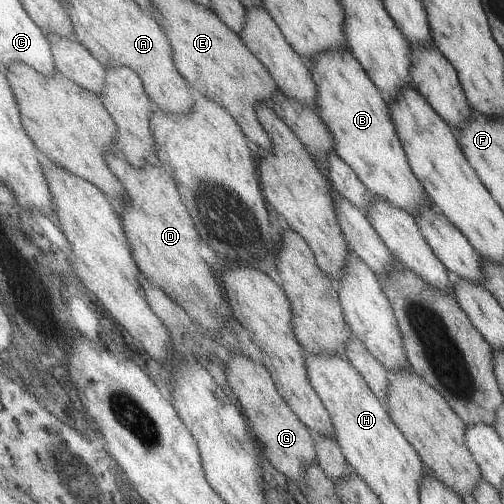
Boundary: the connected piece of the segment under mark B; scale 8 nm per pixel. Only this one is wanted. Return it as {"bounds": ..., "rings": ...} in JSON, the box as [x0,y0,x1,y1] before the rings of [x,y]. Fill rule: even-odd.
{"bounds":[308,50,429,216],"rings":[[[334,50],[334,52],[324,52],[314,56],[308,61],[308,68],[314,84],[316,84],[316,110],[317,116],[326,128],[332,132],[334,138],[334,151],[358,176],[360,182],[364,184],[368,193],[373,197],[382,198],[390,202],[396,208],[402,208],[402,212],[408,212],[414,216],[420,212],[424,204],[429,203],[428,194],[424,191],[422,184],[412,172],[406,153],[402,148],[402,143],[396,134],[394,122],[390,118],[390,108],[382,97],[380,90],[372,84],[358,60],[347,50]]]}

